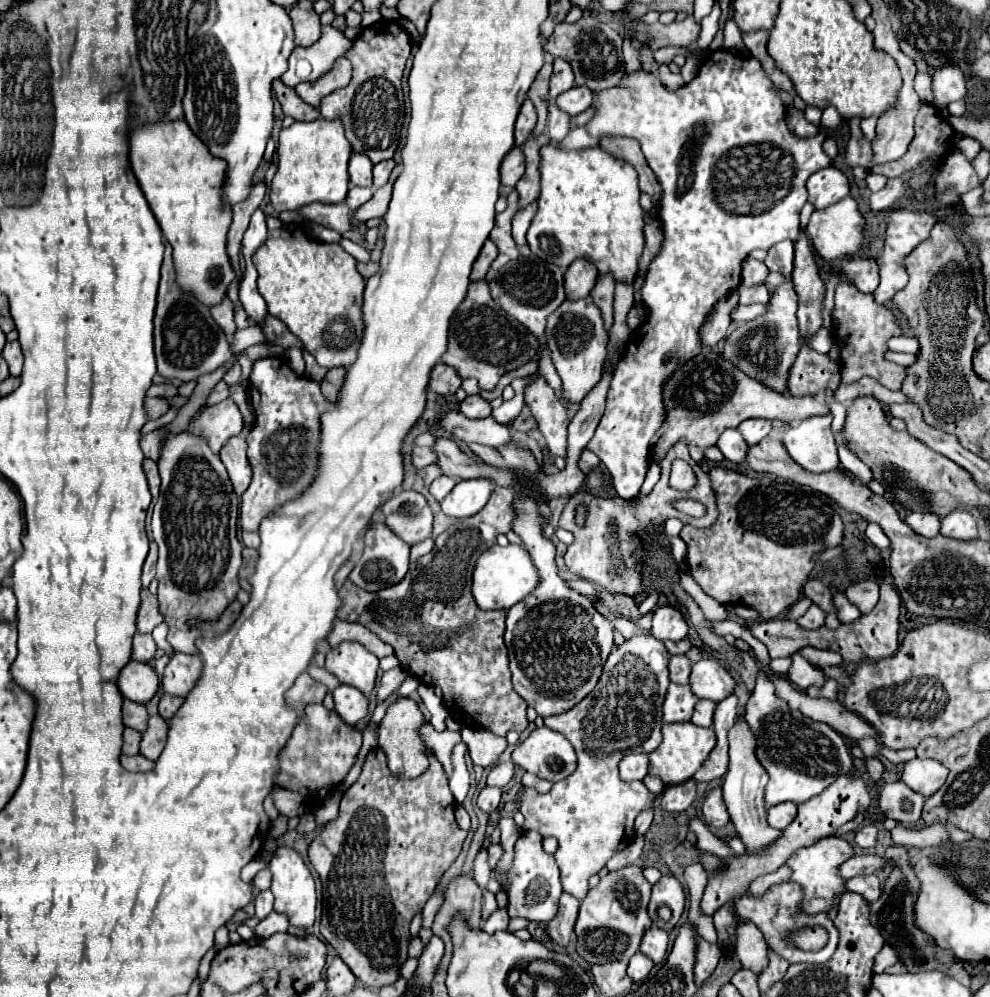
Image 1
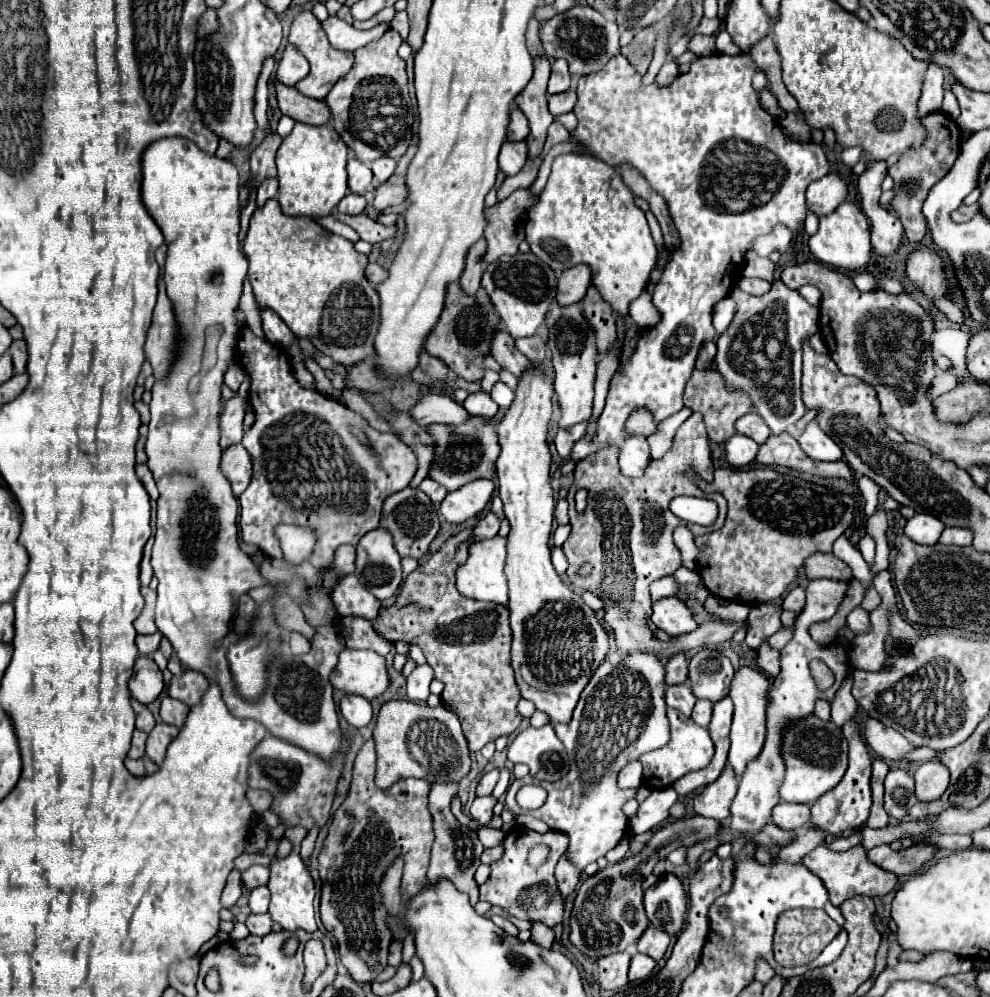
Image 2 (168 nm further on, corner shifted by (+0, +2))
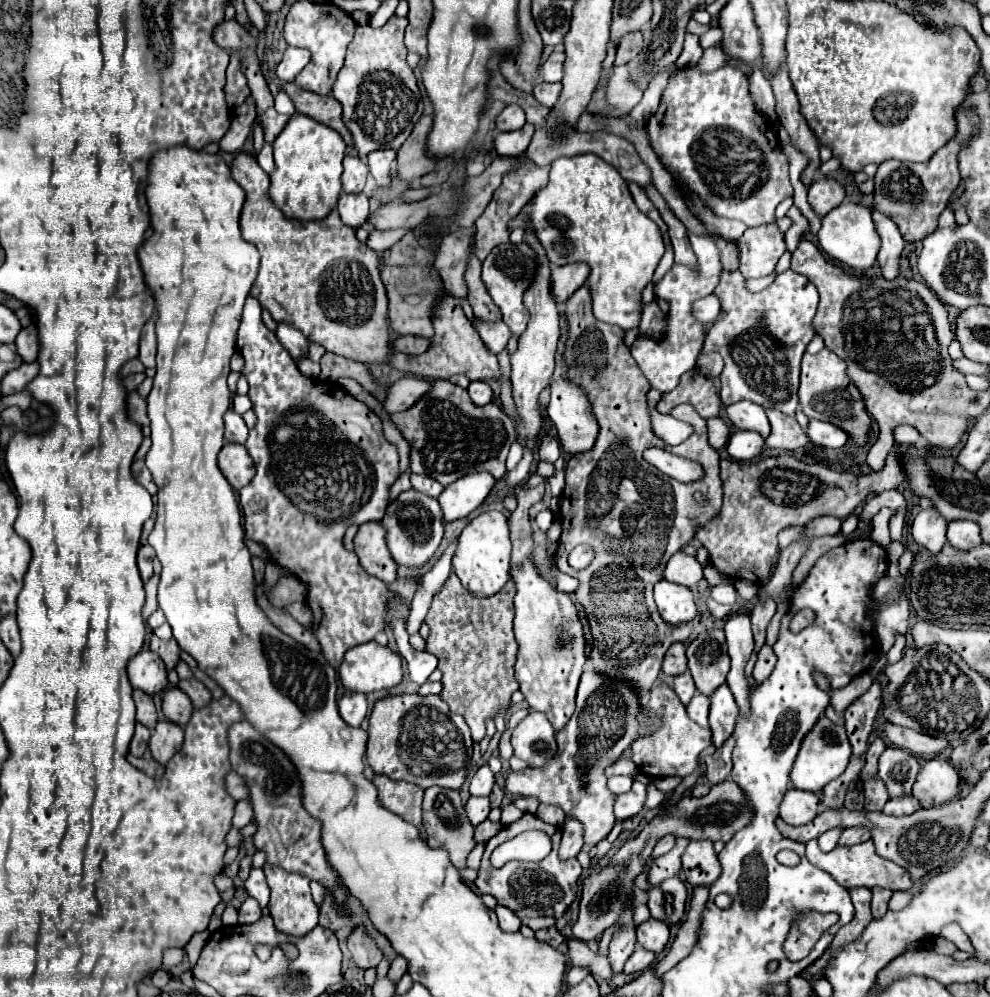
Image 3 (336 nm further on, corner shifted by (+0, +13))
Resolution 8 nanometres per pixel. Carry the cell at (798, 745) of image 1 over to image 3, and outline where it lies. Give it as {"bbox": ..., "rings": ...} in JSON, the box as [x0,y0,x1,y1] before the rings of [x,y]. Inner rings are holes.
{"bbox":[790,716,852,792],"rings":[[[820,716],[818,722],[814,724],[814,728],[806,734],[806,738],[802,740],[800,752],[796,756],[794,768],[790,772],[790,782],[796,790],[810,790],[810,792],[820,792],[830,780],[838,778],[852,756],[852,748],[846,736],[846,728],[834,724],[832,720],[828,720],[826,716]]]}

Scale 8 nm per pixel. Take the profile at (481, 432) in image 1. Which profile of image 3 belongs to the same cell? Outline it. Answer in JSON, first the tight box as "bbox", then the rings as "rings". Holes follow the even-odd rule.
{"bbox":[386,378,430,414],"rings":[[[402,378],[394,382],[388,388],[388,398],[386,398],[388,414],[404,412],[406,408],[412,408],[422,396],[426,396],[428,388],[430,388],[430,382],[420,378]]]}

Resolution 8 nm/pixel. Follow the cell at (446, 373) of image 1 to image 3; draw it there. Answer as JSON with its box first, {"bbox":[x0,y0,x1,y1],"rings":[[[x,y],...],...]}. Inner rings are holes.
{"bbox":[394,336,430,356],"rings":[[[400,336],[394,342],[394,350],[408,354],[408,356],[418,356],[422,352],[426,352],[426,348],[430,346],[428,338],[420,338],[420,336]]]}

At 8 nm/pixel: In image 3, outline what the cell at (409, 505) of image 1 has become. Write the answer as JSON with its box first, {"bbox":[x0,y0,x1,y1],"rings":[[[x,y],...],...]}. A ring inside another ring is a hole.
{"bbox":[382,488,444,568],"rings":[[[414,488],[402,492],[396,500],[388,504],[382,524],[386,528],[386,542],[396,564],[414,566],[414,568],[426,564],[434,556],[444,534],[444,516],[438,500],[432,496],[422,496],[422,492]]]}

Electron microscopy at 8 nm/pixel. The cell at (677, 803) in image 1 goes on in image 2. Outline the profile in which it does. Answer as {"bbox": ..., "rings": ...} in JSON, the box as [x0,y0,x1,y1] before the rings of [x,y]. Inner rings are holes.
{"bbox":[628,787,678,835],"rings":[[[674,787],[668,789],[656,789],[652,795],[640,803],[634,817],[628,821],[628,829],[632,835],[646,833],[654,827],[658,827],[662,821],[668,819],[668,809],[678,801],[678,793]]]}

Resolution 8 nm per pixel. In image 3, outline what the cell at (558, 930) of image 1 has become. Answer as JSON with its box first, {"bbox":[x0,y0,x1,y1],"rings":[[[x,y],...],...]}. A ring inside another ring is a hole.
{"bbox":[558,818,584,860],"rings":[[[568,818],[562,826],[562,842],[560,842],[560,850],[558,856],[562,860],[570,860],[576,858],[576,854],[580,852],[584,840],[582,840],[582,824],[578,820]]]}

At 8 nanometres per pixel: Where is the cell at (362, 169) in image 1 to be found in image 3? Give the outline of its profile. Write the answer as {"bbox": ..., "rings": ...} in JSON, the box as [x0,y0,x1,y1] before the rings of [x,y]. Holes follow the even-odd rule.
{"bbox":[342,152,368,192],"rings":[[[348,152],[344,158],[344,174],[342,174],[344,192],[362,192],[366,180],[368,180],[368,164],[356,152]]]}

